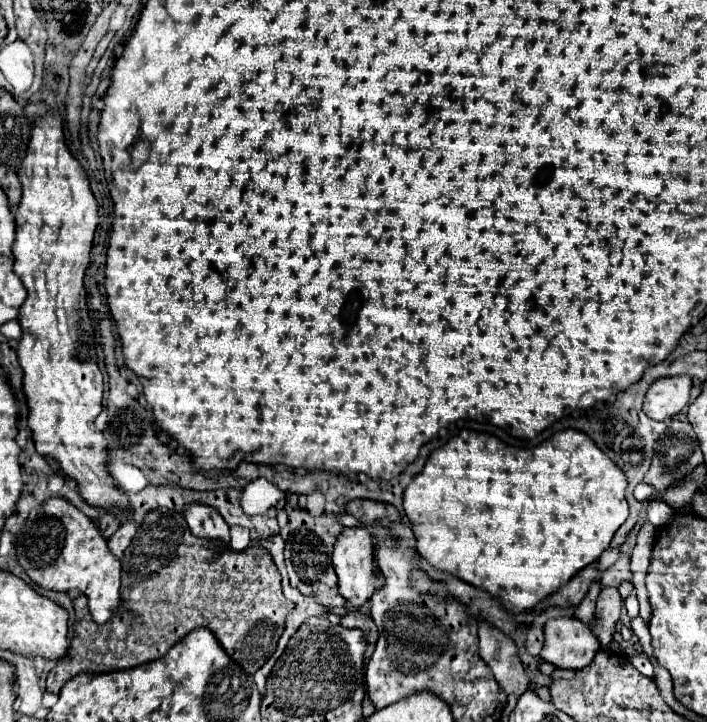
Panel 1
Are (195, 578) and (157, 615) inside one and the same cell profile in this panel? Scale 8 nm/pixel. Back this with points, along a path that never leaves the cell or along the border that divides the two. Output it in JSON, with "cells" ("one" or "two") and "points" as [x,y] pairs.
{"cells":"one","points":[[178,605]]}

